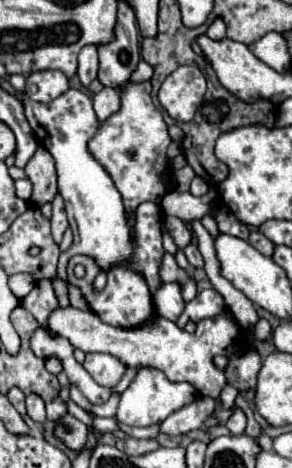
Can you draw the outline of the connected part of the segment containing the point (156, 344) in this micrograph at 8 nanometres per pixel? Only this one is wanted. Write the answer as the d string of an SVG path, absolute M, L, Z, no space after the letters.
M68 306L66 310L64 308L54 310L50 314L48 324L54 332L68 338L74 348L80 348L84 352L112 354L122 364L132 368L140 368L140 366L158 368L168 376L168 380L192 382L192 386L196 386L200 394L212 398L218 398L218 394L226 386L226 376L212 364L212 358L216 354L228 356L234 350L238 350L236 340L240 338L240 326L230 318L228 312L222 312L214 318L200 320L196 324L194 334L188 334L184 328L178 328L176 322L162 316L154 316L152 320L134 328L120 328L120 326L114 328L104 324L94 312L84 312L72 306Z

